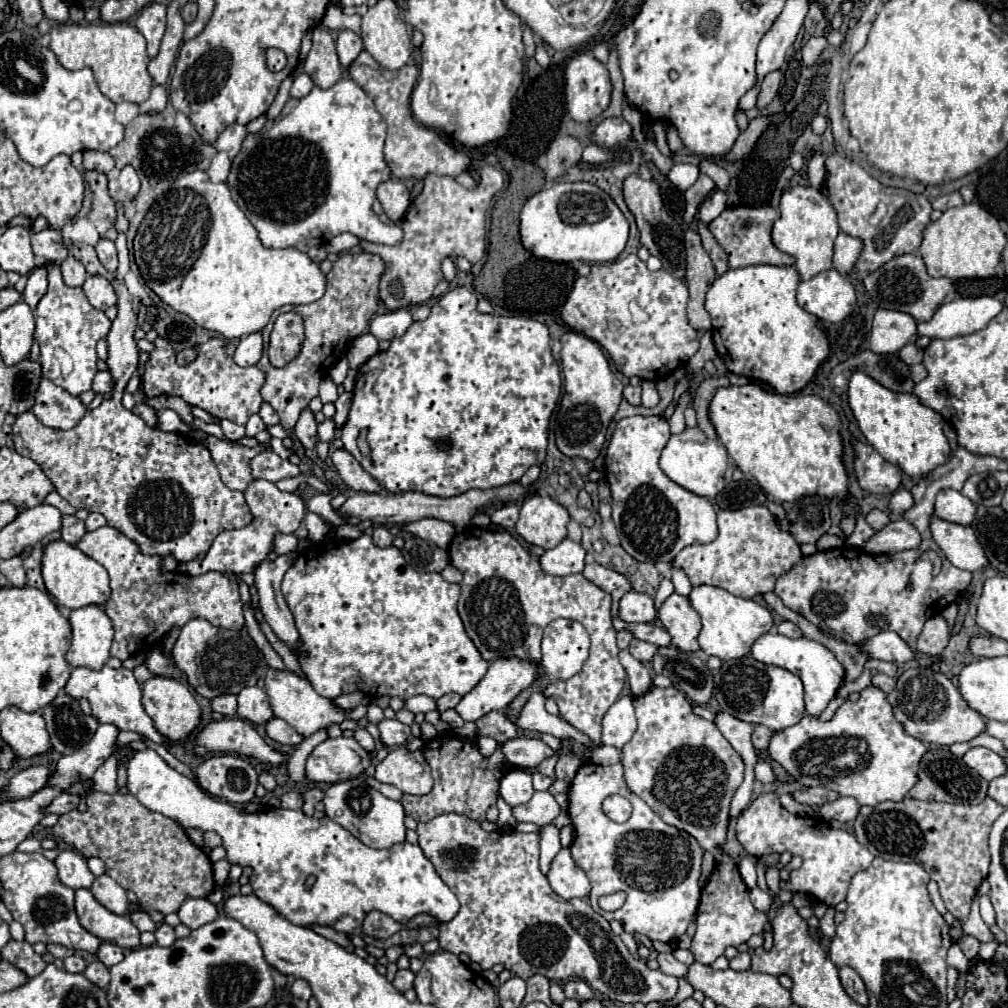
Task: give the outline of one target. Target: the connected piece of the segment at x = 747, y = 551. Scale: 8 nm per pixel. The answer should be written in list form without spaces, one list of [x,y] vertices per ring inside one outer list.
[[[748,506],[748,508],[740,508],[740,510],[720,510],[718,512],[718,538],[710,544],[692,544],[686,546],[676,558],[674,558],[674,566],[682,568],[692,586],[700,586],[700,584],[710,584],[710,586],[718,586],[724,588],[726,592],[734,594],[734,596],[742,596],[742,598],[756,598],[762,596],[766,592],[774,590],[774,582],[790,572],[790,568],[794,568],[796,564],[802,562],[802,552],[800,552],[800,544],[784,530],[778,528],[776,520],[772,518],[772,514],[768,512],[766,506]]]

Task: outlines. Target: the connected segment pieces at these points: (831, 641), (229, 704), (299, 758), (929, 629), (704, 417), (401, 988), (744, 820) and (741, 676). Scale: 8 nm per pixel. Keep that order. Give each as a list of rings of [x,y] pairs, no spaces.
[[[812,624],[812,640],[820,642],[828,650],[834,652],[838,662],[844,666],[844,680],[856,680],[864,668],[864,662],[868,660],[864,654],[858,652],[854,644],[846,644],[844,640],[838,640],[834,636],[826,636],[818,626]]]
[[[222,694],[222,696],[216,696],[214,700],[210,700],[212,704],[212,710],[222,714],[222,716],[236,716],[236,708],[238,708],[238,702],[236,702],[236,696],[234,694]]]
[[[320,730],[320,732],[312,734],[310,738],[302,740],[302,744],[296,746],[296,750],[294,750],[294,754],[290,756],[288,766],[286,766],[286,768],[288,768],[288,776],[290,776],[290,780],[294,780],[294,782],[302,782],[302,780],[304,780],[304,764],[306,764],[308,754],[312,752],[312,748],[314,748],[316,744],[324,742],[326,738],[328,738],[326,730]]]
[[[938,614],[938,616],[932,616],[926,624],[924,624],[924,630],[922,634],[918,636],[918,644],[916,644],[916,650],[918,652],[924,652],[924,654],[940,654],[946,644],[948,644],[950,638],[950,627],[946,624],[946,620]]]
[[[720,376],[720,378],[706,378],[698,388],[696,388],[696,396],[694,396],[694,410],[698,414],[698,428],[702,428],[702,432],[706,432],[708,438],[718,438],[716,436],[716,430],[708,418],[708,406],[716,394],[718,388],[722,386],[730,386],[728,378],[726,376]]]
[[[398,970],[398,974],[396,974],[396,978],[394,978],[394,988],[398,990],[398,992],[406,992],[406,990],[410,990],[412,988],[412,984],[414,984],[414,974],[412,974],[412,970]]]
[[[764,792],[760,794],[746,810],[736,818],[736,836],[744,850],[752,856],[766,856],[771,853],[790,852],[792,856],[802,858],[802,866],[790,872],[788,880],[780,880],[780,890],[804,892],[824,902],[826,906],[836,906],[846,898],[848,884],[852,876],[860,870],[866,870],[874,856],[862,846],[854,834],[846,830],[834,830],[820,818],[802,818],[790,814],[782,804],[778,794]]]
[[[750,654],[742,656],[742,660],[722,662],[722,666],[714,672],[714,684],[714,696],[724,712],[750,724],[764,724],[774,732],[798,724],[798,720],[806,714],[800,678],[786,668],[762,664]]]

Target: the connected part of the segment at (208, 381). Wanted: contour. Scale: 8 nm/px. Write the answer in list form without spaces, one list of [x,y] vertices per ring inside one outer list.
[[[158,338],[154,342],[154,352],[150,352],[150,360],[146,362],[146,372],[142,378],[142,388],[146,396],[160,396],[160,394],[172,394],[182,396],[190,406],[200,406],[208,414],[216,418],[228,418],[236,424],[246,424],[252,414],[260,410],[264,404],[264,398],[260,396],[260,388],[264,384],[264,372],[256,366],[238,366],[232,360],[234,344],[226,338],[210,338],[196,346],[198,356],[188,366],[178,366],[174,358],[172,346]]]

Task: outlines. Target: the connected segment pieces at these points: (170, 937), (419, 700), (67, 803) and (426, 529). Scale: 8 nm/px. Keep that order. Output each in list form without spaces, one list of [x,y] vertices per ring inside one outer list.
[[[160,924],[158,930],[156,930],[154,934],[156,934],[156,942],[158,942],[160,946],[172,946],[174,940],[176,940],[176,936],[174,936],[174,928],[168,926],[168,924]]]
[[[412,696],[412,698],[408,698],[404,702],[404,708],[410,710],[410,712],[414,712],[414,714],[416,712],[426,714],[426,712],[436,710],[436,700],[434,698],[428,698],[428,696]]]
[[[62,792],[58,798],[52,800],[52,804],[46,808],[46,812],[52,812],[52,814],[66,814],[66,812],[74,810],[78,804],[80,804],[80,796],[78,796],[78,794]]]
[[[422,518],[416,522],[406,524],[406,530],[420,536],[422,540],[434,542],[438,548],[448,548],[452,536],[456,534],[454,524],[438,520],[438,518]]]

